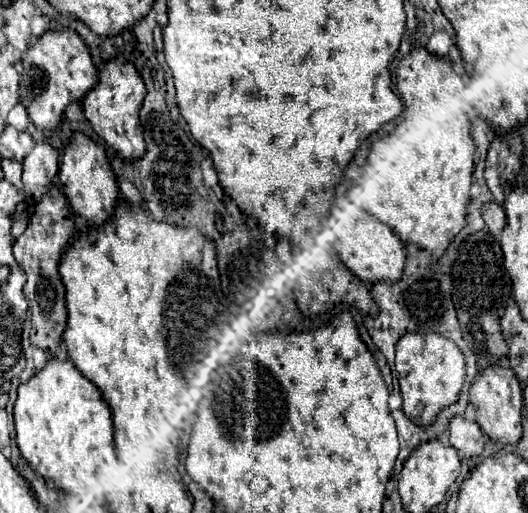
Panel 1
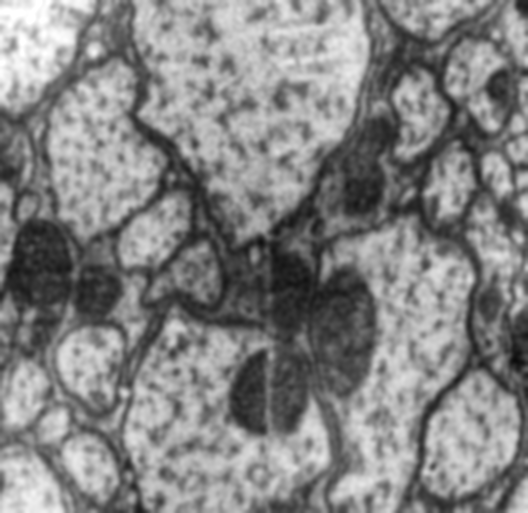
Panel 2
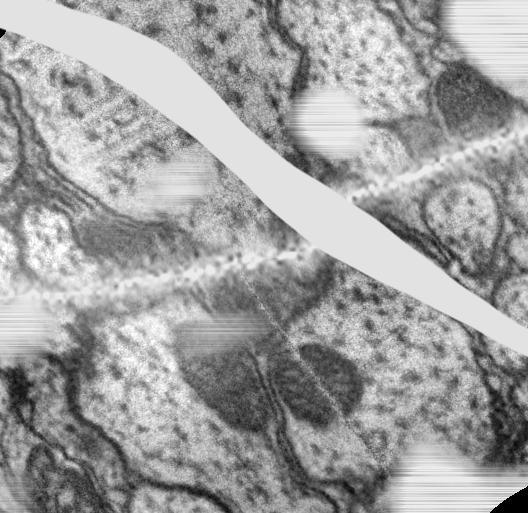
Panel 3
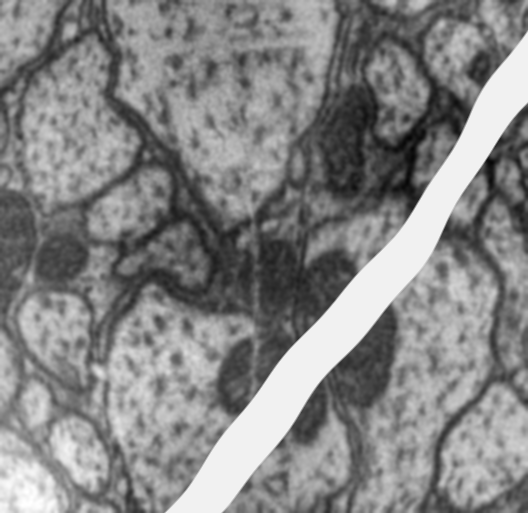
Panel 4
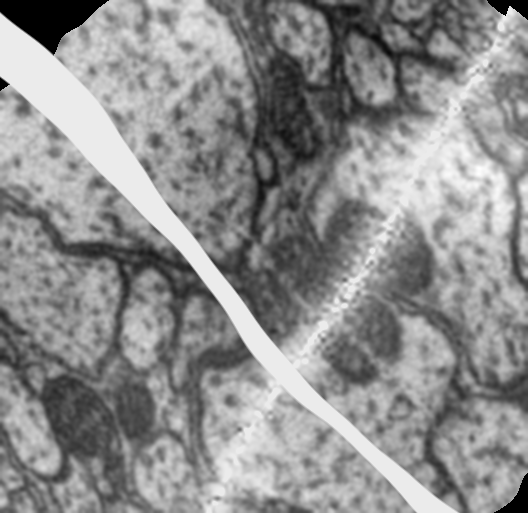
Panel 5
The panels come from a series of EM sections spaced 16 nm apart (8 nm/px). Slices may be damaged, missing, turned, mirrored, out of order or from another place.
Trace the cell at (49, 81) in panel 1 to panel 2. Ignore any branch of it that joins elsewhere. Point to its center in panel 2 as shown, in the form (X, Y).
(478, 76)

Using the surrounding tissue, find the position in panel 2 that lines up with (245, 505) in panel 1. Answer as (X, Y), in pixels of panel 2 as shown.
(274, 497)

